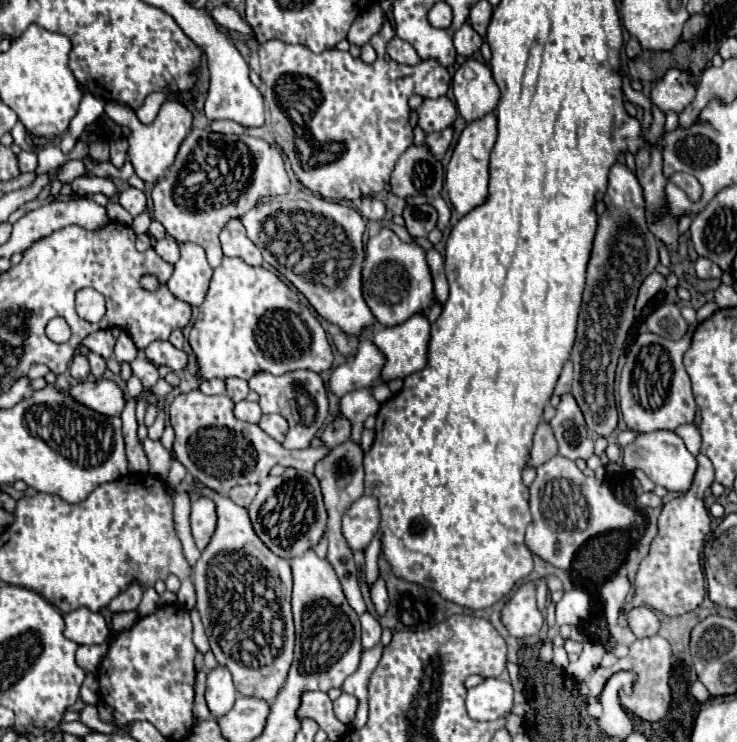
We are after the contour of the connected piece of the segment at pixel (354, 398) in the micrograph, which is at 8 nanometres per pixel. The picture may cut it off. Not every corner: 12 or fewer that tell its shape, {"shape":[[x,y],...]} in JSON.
{"shape":[[367,388],[349,392],[339,402],[351,422],[351,440],[361,444],[363,422],[379,412]]}

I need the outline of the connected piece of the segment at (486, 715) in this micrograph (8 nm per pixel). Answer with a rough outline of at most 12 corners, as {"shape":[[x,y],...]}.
{"shape":[[487,678],[467,692],[473,720],[491,722],[513,708],[513,688]]}

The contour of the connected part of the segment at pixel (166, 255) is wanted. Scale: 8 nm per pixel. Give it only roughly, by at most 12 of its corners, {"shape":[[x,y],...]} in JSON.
{"shape":[[169,236],[155,242],[155,252],[169,264],[179,260],[179,244]]}

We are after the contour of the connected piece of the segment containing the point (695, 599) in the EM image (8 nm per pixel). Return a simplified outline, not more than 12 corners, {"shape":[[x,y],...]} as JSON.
{"shape":[[697,456],[691,488],[663,506],[659,532],[625,608],[667,616],[707,591],[711,533],[703,492],[713,464]]}

